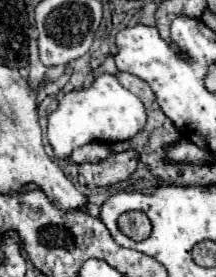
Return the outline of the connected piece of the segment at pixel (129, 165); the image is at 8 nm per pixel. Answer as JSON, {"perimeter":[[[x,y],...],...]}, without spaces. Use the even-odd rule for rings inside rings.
{"perimeter":[[[127,150],[119,154],[111,154],[105,160],[99,162],[85,162],[79,164],[78,182],[87,188],[99,188],[99,186],[111,186],[127,176],[131,176],[137,168],[137,152]]]}

